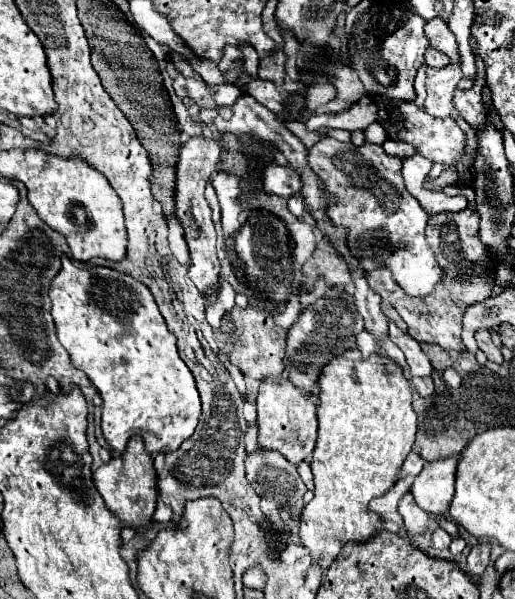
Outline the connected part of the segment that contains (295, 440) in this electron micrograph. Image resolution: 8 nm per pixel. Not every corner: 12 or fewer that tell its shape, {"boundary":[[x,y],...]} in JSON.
{"boundary":[[286,377],[256,397],[258,443],[296,465],[316,443],[316,401]]}

